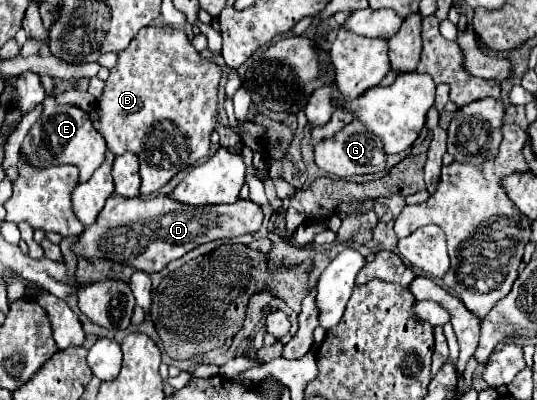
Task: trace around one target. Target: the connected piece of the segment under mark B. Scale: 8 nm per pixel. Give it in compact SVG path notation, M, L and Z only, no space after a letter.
M172 26L142 28L130 42L130 46L118 54L118 62L114 68L110 68L110 76L106 80L102 96L94 104L98 120L92 120L92 126L104 136L106 146L114 156L120 156L124 152L134 152L138 156L142 196L158 192L172 176L198 164L202 158L208 156L210 134L214 132L218 120L216 102L220 76L222 68L206 60L192 48L184 28Z

